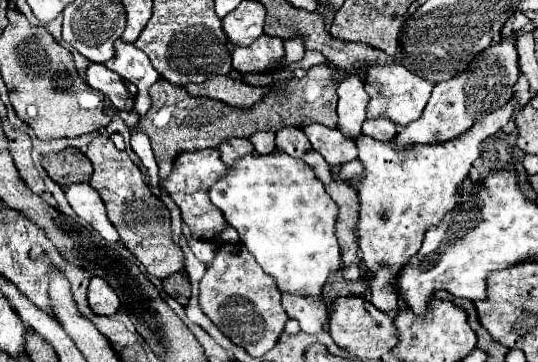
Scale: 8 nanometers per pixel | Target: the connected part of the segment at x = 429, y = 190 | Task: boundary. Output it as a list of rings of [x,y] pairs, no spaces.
[[[514,100],[504,104],[502,108],[490,112],[484,116],[480,122],[476,122],[468,132],[464,132],[460,138],[446,142],[446,144],[426,144],[426,146],[410,146],[408,150],[396,152],[392,142],[378,142],[370,136],[358,136],[356,146],[358,146],[358,160],[364,164],[366,176],[364,180],[358,182],[358,226],[356,226],[356,236],[358,236],[358,246],[362,252],[362,260],[370,270],[376,272],[376,278],[372,282],[370,294],[372,294],[372,304],[390,316],[398,314],[398,294],[394,290],[394,280],[396,272],[420,250],[422,240],[426,230],[438,226],[442,218],[456,206],[456,186],[468,176],[468,170],[472,168],[472,162],[480,156],[480,142],[486,140],[488,136],[496,134],[502,126],[506,126],[508,118],[514,112]]]

